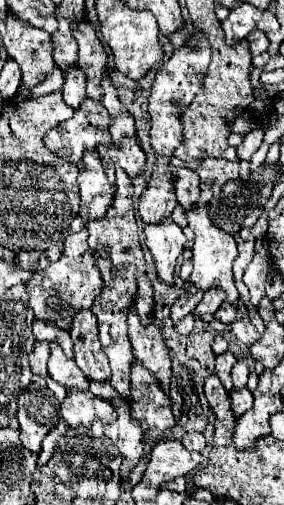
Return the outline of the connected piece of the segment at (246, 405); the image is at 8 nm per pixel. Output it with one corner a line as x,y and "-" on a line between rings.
232,388
230,390
230,402
232,402
232,412
236,418
240,418
246,410
252,408
252,392
248,388

